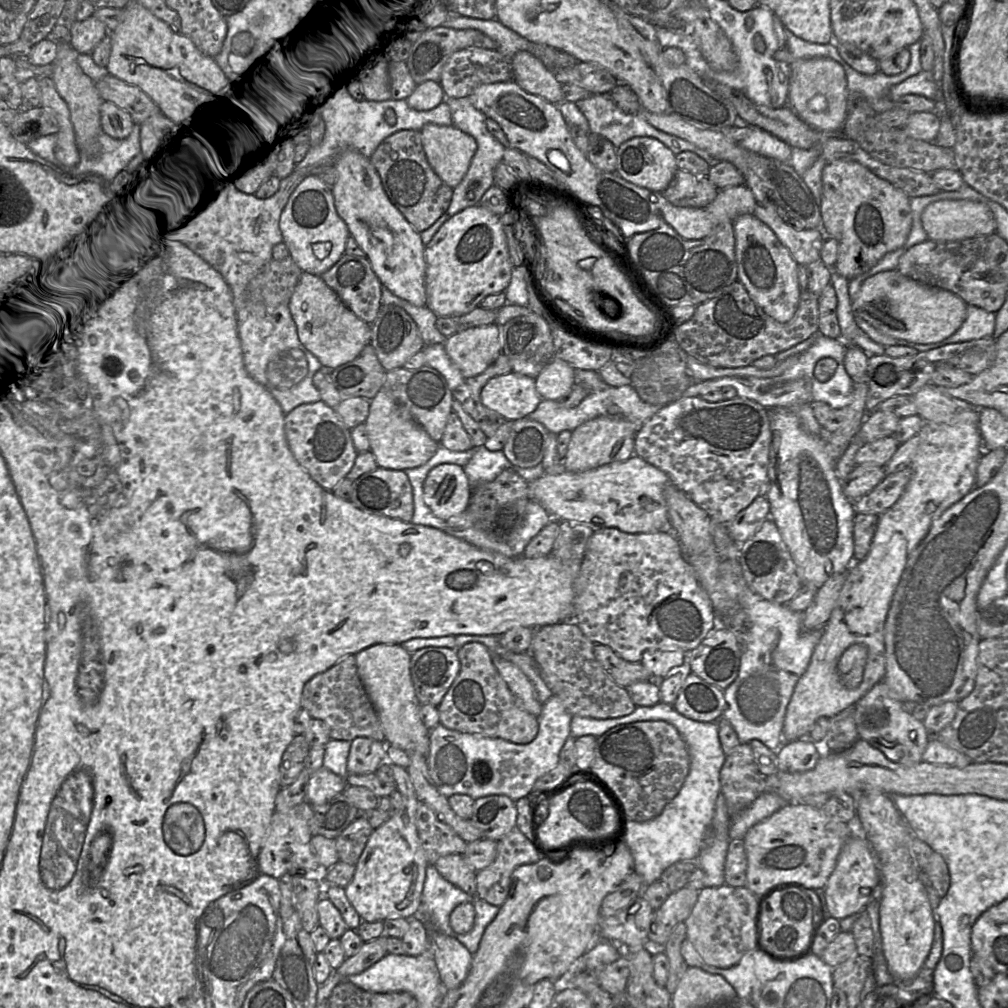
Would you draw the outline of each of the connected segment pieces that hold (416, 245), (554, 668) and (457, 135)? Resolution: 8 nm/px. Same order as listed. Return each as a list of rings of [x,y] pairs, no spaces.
[[[354,150],[338,155],[334,168],[337,181],[332,186],[334,205],[346,223],[381,284],[415,306],[426,306],[426,261],[420,233],[415,231],[387,197],[380,176],[370,159]]]
[[[564,621],[558,624],[546,625],[533,629],[529,653],[533,657],[542,679],[562,701],[564,708],[571,716],[581,716],[594,719],[611,719],[631,714],[636,705],[630,698],[625,687],[616,684],[597,661],[594,652],[594,643],[580,630],[575,621]]]
[[[427,124],[420,134],[429,165],[445,184],[454,189],[469,169],[477,151],[476,140],[453,125]]]

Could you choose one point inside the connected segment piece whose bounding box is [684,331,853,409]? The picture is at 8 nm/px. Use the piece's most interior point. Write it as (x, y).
(797, 385)

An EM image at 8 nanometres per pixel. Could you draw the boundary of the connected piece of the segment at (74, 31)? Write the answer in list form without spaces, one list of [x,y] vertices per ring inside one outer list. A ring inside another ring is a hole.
[[[91,16],[83,21],[76,20],[69,28],[71,46],[78,53],[91,54],[95,46],[109,34],[105,24]]]

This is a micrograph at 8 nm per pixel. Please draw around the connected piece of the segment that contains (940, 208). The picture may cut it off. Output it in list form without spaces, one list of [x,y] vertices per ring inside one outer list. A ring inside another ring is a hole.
[[[941,200],[930,203],[921,214],[929,240],[957,241],[996,232],[990,208],[971,200]]]

